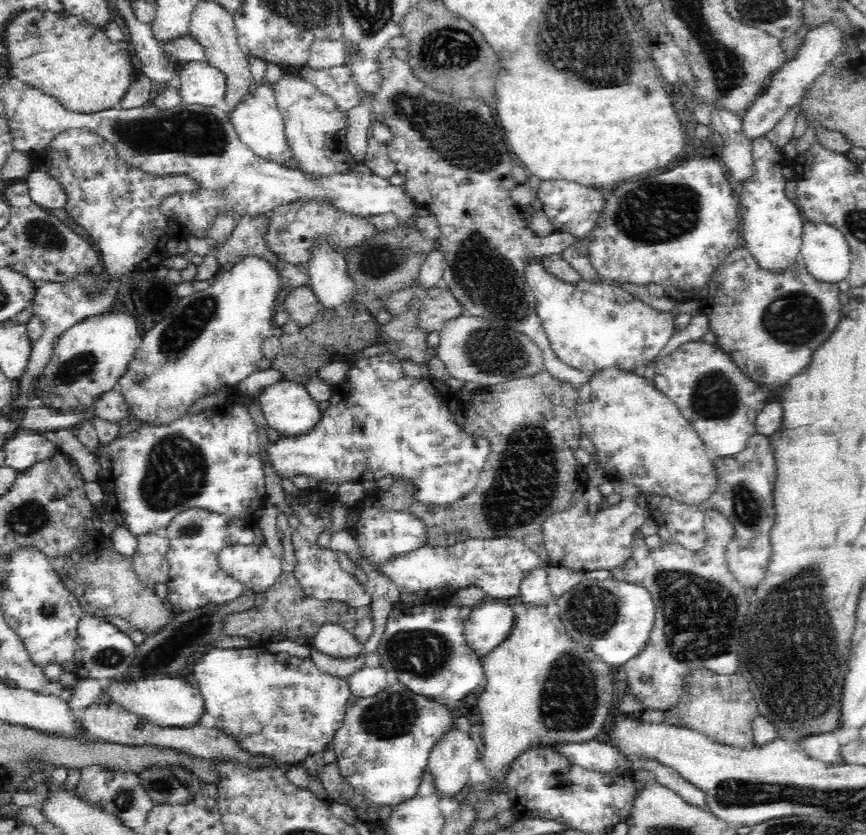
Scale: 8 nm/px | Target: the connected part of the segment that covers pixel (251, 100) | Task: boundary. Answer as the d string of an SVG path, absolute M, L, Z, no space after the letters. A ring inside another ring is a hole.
M255 85L246 100L230 112L240 140L258 156L283 163L292 158L292 149L286 139L284 117L278 108L273 90L266 85Z

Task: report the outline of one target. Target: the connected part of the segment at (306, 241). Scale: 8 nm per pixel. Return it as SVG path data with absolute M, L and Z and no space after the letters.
M292 202L272 211L270 217L272 224L266 234L266 243L278 255L280 263L290 261L290 263L304 263L307 266L311 244L320 234L330 237L330 242L344 254L346 249L351 249L376 232L376 228L367 221L367 217L340 212L333 206L317 202L306 202L306 204Z

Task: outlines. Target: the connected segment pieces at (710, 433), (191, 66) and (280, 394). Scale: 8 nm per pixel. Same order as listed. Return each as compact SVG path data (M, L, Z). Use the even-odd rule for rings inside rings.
M690 341L680 344L671 354L662 357L653 378L657 390L679 406L702 439L710 461L734 457L745 450L749 438L756 433L756 416L768 396L759 385L736 365L733 354L715 343Z
M192 61L183 64L179 71L178 87L182 102L216 106L225 100L228 83L226 75L207 61Z
M280 381L269 385L261 402L267 426L278 430L282 436L308 434L323 418L319 403L299 383Z

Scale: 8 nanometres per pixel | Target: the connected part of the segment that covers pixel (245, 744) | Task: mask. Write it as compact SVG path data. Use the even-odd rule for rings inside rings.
M212 648L206 652L204 656L200 656L194 664L192 676L190 680L193 681L195 687L198 689L199 695L205 702L205 709L210 716L214 717L215 727L226 734L229 734L236 744L244 749L247 753L253 754L255 757L271 758L275 762L281 764L298 764L305 758L318 754L325 749L325 746L331 742L334 733L343 725L343 718L345 717L345 710L347 707L346 701L351 695L351 690L346 678L337 677L330 674L323 674L310 658L298 658L298 656L291 656L286 652L278 652L272 654L268 652L268 648Z

